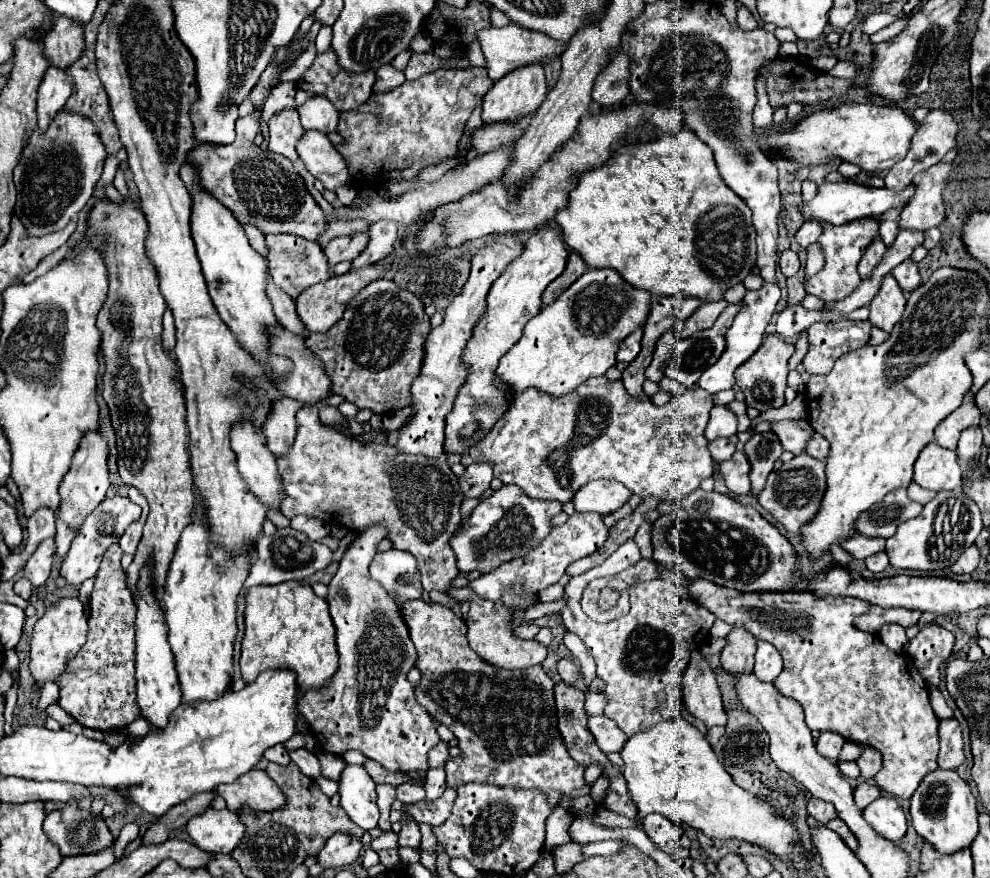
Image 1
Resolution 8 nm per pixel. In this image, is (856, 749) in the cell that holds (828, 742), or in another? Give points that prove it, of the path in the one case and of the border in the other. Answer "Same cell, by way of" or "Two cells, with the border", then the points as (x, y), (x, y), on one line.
Two cells, with the border (839, 762), (840, 752), (842, 751), (845, 741)

